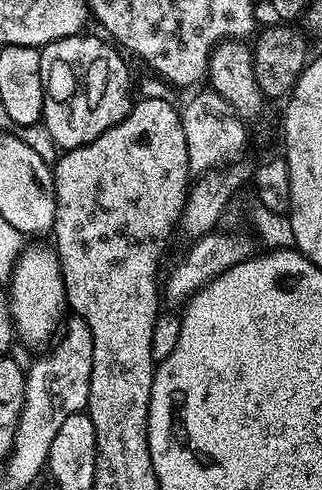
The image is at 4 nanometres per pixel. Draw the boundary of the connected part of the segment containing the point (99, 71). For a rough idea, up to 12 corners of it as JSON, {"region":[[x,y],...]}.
{"region":[[42,45],[42,127],[80,148],[131,113],[120,49]]}

